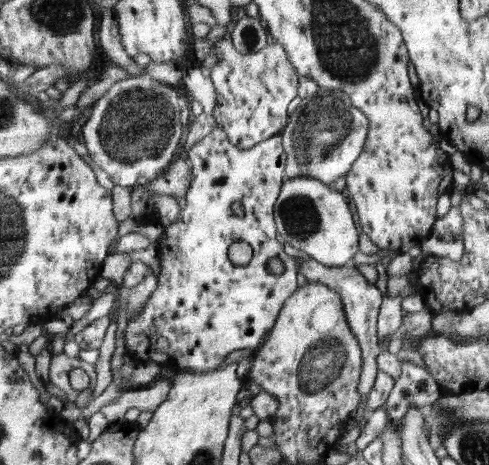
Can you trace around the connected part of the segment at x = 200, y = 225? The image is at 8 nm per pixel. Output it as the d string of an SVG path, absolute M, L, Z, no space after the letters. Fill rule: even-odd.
M217 126L217 128L215 128L211 134L208 134L201 142L198 142L195 146L188 149L188 160L193 162L195 178L185 196L185 208L179 211L176 221L163 230L163 233L156 243L158 256L160 258L160 274L158 275L159 288L151 294L151 298L149 298L149 302L145 304L141 316L139 316L139 318L135 316L133 320L127 322L125 344L126 352L131 354L131 356L140 358L141 360L152 361L170 359L173 360L173 364L180 370L194 369L200 372L212 371L219 368L219 366L225 362L225 358L227 358L231 352L235 352L235 350L251 349L256 353L257 350L263 346L263 338L265 338L265 335L271 333L271 330L273 330L277 320L280 318L281 310L284 309L288 299L298 290L299 286L299 282L297 282L297 274L299 272L297 260L295 260L293 256L287 258L285 246L283 243L279 242L279 238L277 238L277 232L279 232L279 230L276 223L276 216L274 215L277 199L280 197L284 182L287 178L286 152L283 146L283 137L282 134L272 136L260 142L259 145L247 150L233 144L228 134L221 126ZM235 242L247 242L251 248L253 248L253 257L247 265L237 266L229 260L229 248L231 248L231 244L235 244ZM277 257L281 257L286 266L285 274L281 276L275 276L275 274L269 273L269 269L267 269L267 262L269 262L271 258Z

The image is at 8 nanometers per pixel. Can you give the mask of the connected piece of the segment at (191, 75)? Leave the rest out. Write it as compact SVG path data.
M194 64L185 69L184 80L182 83L191 97L203 106L203 111L207 114L214 114L215 107L218 104L217 91L212 78L205 76L201 66Z

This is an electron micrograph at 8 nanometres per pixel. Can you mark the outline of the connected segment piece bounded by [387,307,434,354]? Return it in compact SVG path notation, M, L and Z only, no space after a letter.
M427 307L417 310L417 312L402 312L400 325L395 333L388 336L387 352L397 354L407 339L425 338L431 335L433 317L434 314L432 315Z

